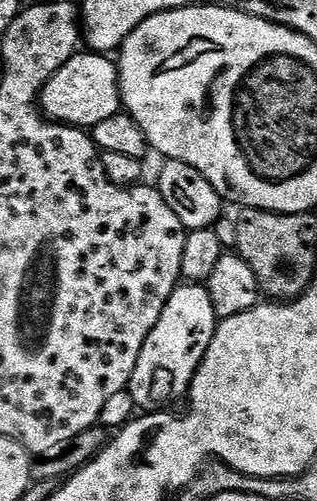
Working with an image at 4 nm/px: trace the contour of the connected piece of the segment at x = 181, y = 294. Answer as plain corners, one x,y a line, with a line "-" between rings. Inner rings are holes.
186,282
173,290
167,305
163,305
163,313
159,313
159,321
155,321
155,329
151,329
147,341
143,341
143,353
139,353
139,361
135,361
135,373
131,373
127,388
142,412
160,412
168,408
165,406
172,399
184,400
188,396
207,345
211,345
211,337
215,337
218,322
208,286

